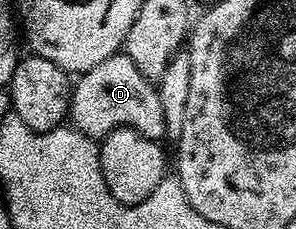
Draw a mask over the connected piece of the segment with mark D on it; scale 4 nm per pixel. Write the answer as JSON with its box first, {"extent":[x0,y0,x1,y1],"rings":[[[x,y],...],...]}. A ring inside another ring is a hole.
{"extent":[70,55,166,141],"rings":[[[111,55],[106,61],[83,72],[77,79],[80,80],[77,83],[75,80],[70,91],[70,123],[85,137],[100,141],[120,127],[128,127],[145,135],[147,139],[158,141],[165,136],[166,126],[159,90],[144,79],[142,73],[138,73],[134,61],[130,61],[128,55]]]}

